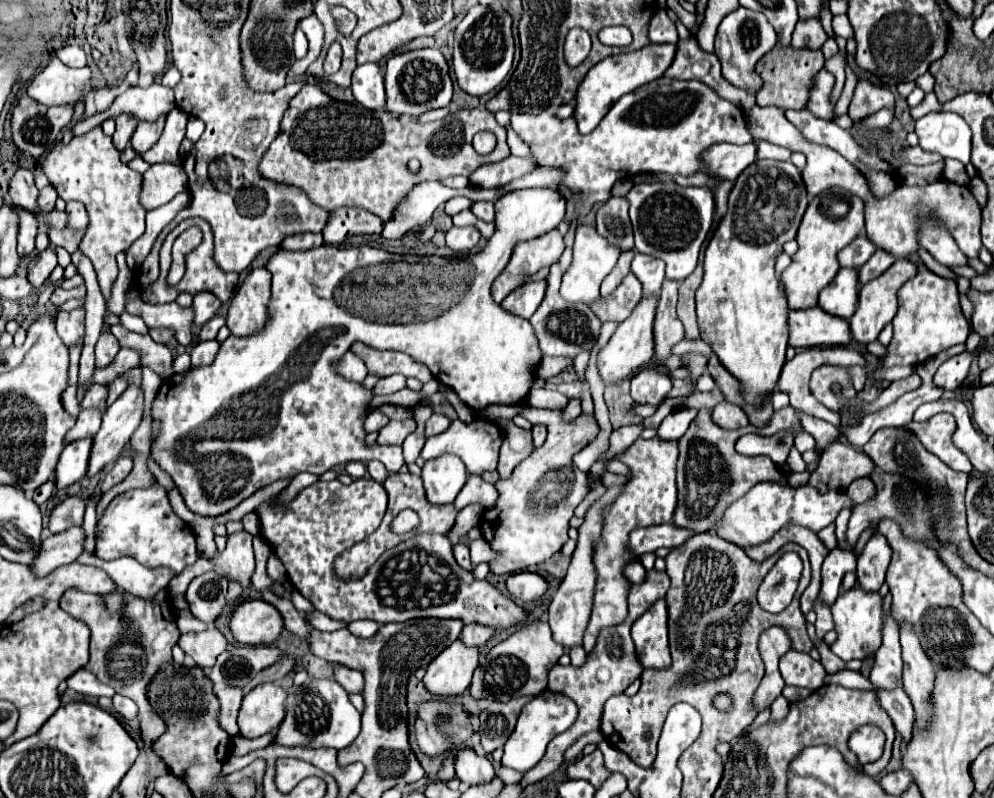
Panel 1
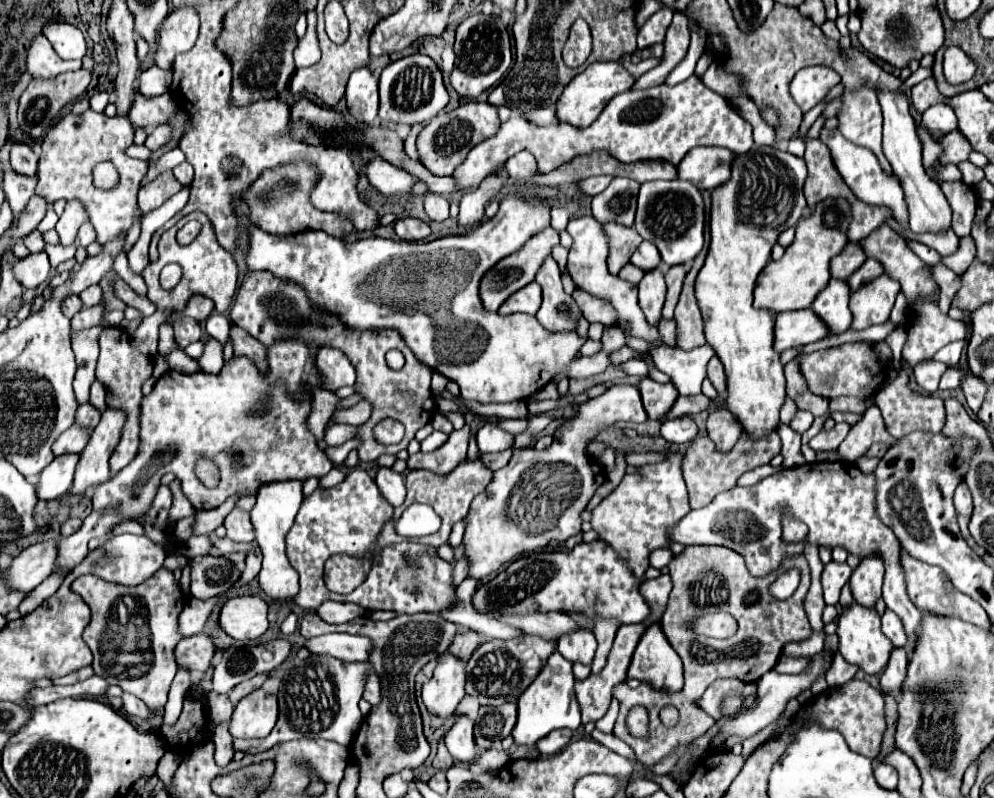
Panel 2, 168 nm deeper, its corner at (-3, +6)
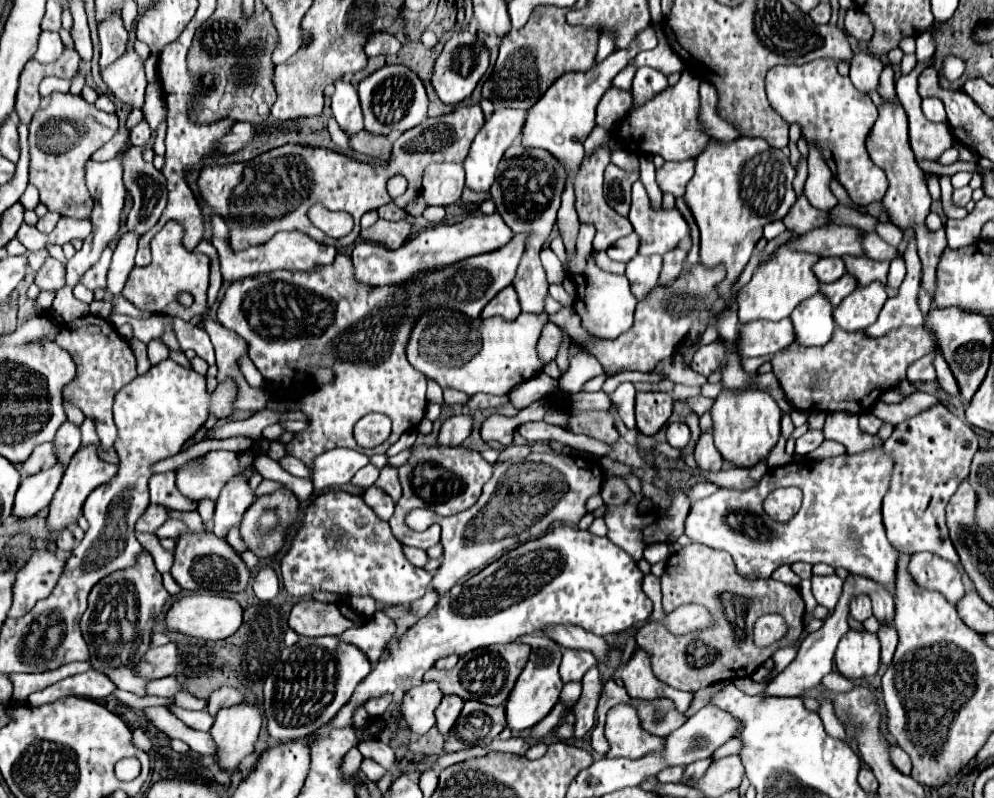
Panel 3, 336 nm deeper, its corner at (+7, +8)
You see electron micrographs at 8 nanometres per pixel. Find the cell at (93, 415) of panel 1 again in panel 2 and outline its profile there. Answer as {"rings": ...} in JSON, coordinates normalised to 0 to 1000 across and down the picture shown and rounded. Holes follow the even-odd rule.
{"rings":[[[74,530],[54,555],[54,570],[58,573],[62,568],[82,568],[82,563],[87,560],[89,550],[91,550],[91,540],[85,533]]]}

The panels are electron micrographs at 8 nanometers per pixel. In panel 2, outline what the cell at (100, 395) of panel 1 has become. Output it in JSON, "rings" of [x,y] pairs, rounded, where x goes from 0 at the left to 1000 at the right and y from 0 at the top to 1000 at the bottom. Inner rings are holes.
{"rings":[[[89,503],[89,505],[82,505],[82,508],[78,510],[76,528],[82,530],[82,533],[87,533],[87,535],[93,540],[93,538],[99,533],[99,528],[101,528],[101,513],[95,510],[91,503]]]}

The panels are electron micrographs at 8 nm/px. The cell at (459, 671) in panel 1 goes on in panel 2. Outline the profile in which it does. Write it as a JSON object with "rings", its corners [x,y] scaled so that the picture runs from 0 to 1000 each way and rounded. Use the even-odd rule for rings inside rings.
{"rings":[[[457,818],[445,823],[439,833],[435,851],[425,858],[427,883],[443,898],[451,898],[459,891],[465,878],[469,858],[469,828],[461,826]]]}

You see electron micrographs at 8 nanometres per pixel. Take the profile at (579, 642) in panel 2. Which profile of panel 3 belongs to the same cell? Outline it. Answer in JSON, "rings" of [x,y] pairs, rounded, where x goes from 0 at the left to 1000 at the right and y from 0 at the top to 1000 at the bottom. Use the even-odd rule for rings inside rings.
{"rings":[[[565,813],[565,833],[563,833],[563,848],[567,856],[573,853],[586,853],[590,841],[600,833],[600,823],[592,821],[590,816],[575,816]]]}

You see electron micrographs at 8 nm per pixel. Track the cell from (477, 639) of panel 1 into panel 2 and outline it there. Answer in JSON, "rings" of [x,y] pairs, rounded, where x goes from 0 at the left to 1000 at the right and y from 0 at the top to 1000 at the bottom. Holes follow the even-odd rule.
{"rings":[[[475,788],[467,791],[467,793],[461,793],[453,808],[453,816],[461,823],[465,823],[467,828],[473,826],[473,821],[477,818],[477,813],[483,808],[483,796]]]}

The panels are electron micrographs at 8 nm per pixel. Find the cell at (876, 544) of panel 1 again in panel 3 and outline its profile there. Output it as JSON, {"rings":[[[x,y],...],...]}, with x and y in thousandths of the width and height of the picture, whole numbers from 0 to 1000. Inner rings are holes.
{"rings":[[[863,746],[857,751],[855,773],[859,773],[865,781],[869,781],[873,773],[877,773],[877,758],[875,758],[875,751],[871,746]]]}

